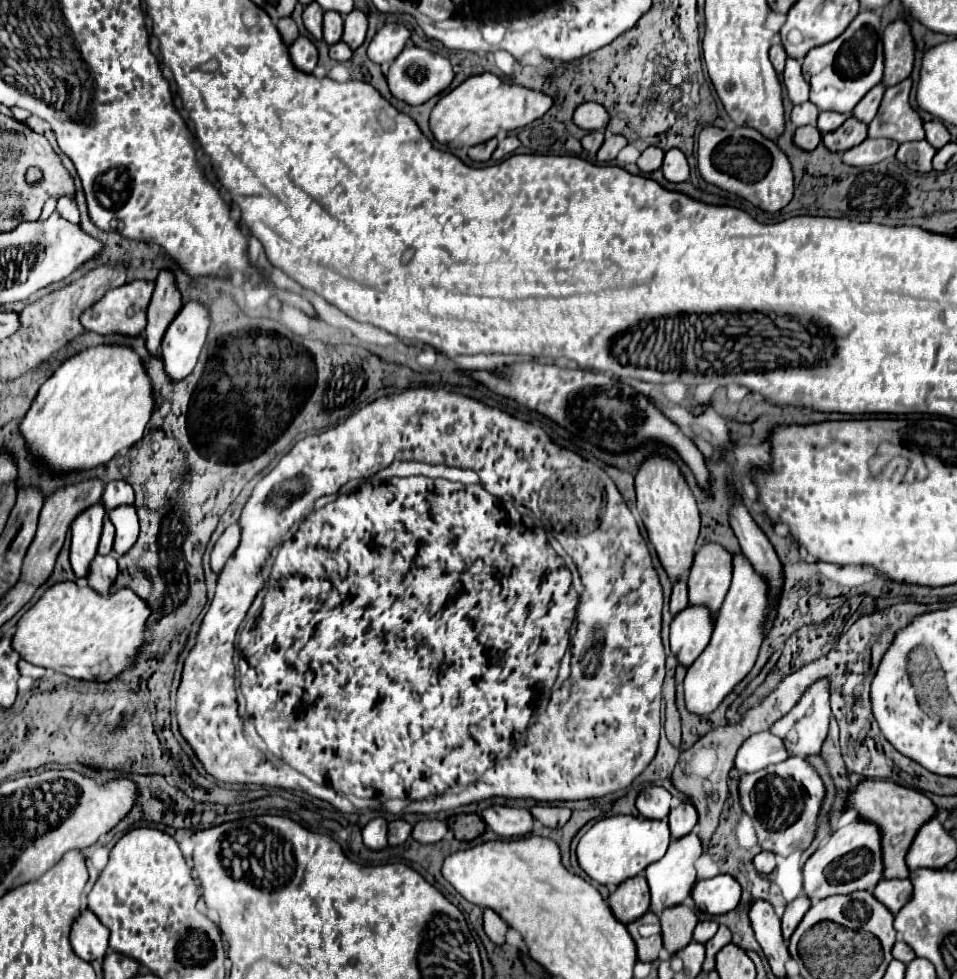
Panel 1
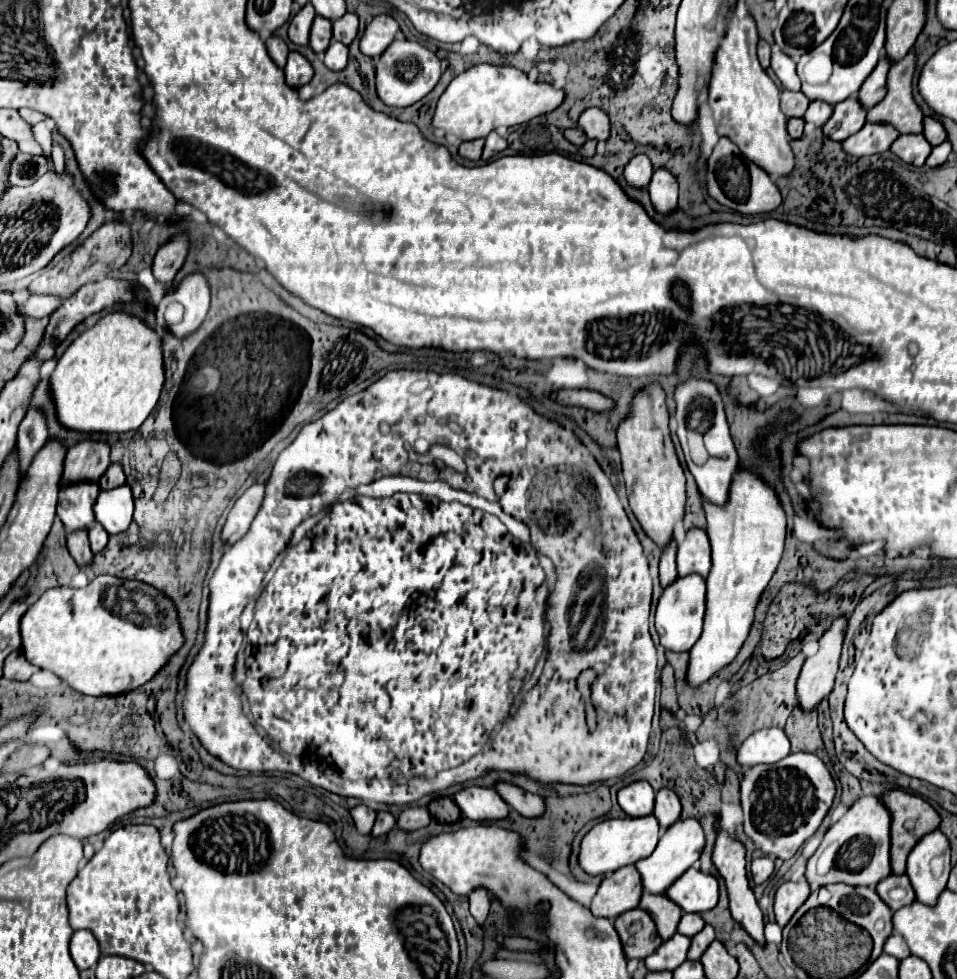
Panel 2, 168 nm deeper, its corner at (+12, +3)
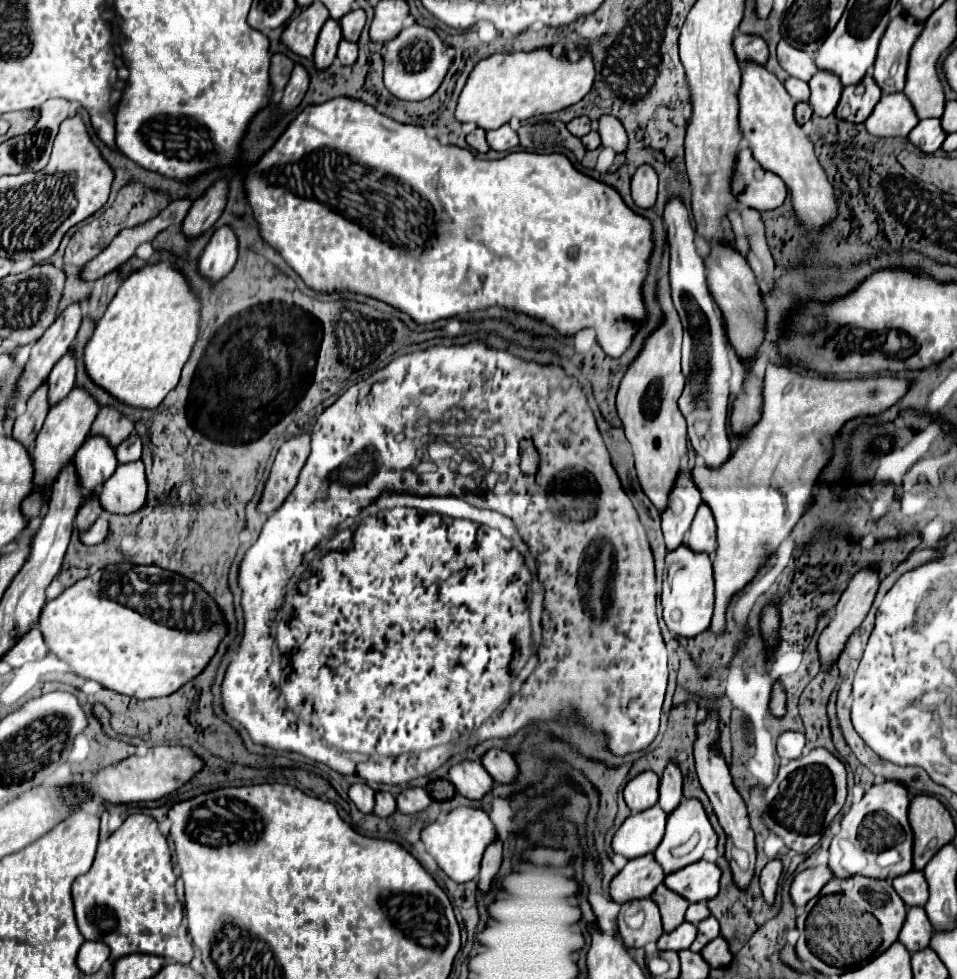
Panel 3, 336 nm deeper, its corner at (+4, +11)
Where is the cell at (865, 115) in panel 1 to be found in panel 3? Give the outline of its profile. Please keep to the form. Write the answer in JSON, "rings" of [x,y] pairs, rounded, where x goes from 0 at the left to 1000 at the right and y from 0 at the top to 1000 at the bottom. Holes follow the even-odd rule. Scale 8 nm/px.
{"rings":[[[938,16],[934,18],[917,49],[917,59],[913,65],[911,80],[922,90],[924,96],[943,94],[947,86],[947,69],[949,69],[949,53],[963,33],[963,25],[957,25],[951,18]]]}

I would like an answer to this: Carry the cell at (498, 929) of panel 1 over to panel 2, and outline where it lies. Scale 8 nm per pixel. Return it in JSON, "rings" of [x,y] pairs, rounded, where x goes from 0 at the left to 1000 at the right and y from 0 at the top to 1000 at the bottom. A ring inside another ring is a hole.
{"rings":[[[497,907],[491,913],[491,934],[499,944],[504,944],[512,930],[512,913],[508,907]]]}

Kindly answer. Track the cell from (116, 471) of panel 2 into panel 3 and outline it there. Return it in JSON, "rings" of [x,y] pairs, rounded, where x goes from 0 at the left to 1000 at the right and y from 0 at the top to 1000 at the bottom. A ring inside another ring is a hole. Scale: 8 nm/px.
{"rings":[[[144,445],[130,449],[130,451],[121,458],[123,474],[136,474],[136,472],[142,472],[142,470],[146,470],[146,464],[148,464],[148,451],[146,451]]]}

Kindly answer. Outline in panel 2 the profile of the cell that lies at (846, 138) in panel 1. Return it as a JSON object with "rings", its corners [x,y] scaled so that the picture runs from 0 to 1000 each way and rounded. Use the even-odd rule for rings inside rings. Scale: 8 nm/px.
{"rings":[[[886,100],[871,108],[871,116],[861,127],[861,137],[874,145],[880,145],[892,135],[897,135],[903,127],[905,127],[905,110],[899,106],[897,100]],[[874,125],[878,127],[878,131],[869,133]]]}

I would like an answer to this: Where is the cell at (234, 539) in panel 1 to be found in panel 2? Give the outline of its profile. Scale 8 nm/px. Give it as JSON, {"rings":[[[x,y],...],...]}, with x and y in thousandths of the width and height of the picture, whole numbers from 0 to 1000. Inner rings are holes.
{"rings":[[[276,492],[263,494],[263,496],[247,511],[245,519],[242,519],[240,525],[238,525],[238,531],[236,531],[236,535],[234,535],[234,541],[232,541],[234,554],[245,556],[245,554],[249,554],[249,552],[259,543],[263,531],[268,529],[272,517],[274,517],[276,498],[278,498]]]}

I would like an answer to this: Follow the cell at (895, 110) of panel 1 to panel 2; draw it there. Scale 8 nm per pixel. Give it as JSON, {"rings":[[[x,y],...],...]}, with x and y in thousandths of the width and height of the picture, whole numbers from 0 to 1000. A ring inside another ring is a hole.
{"rings":[[[957,51],[934,63],[928,74],[926,100],[907,112],[907,125],[932,125],[943,137],[961,137],[966,116],[953,98],[953,80],[957,72]]]}

